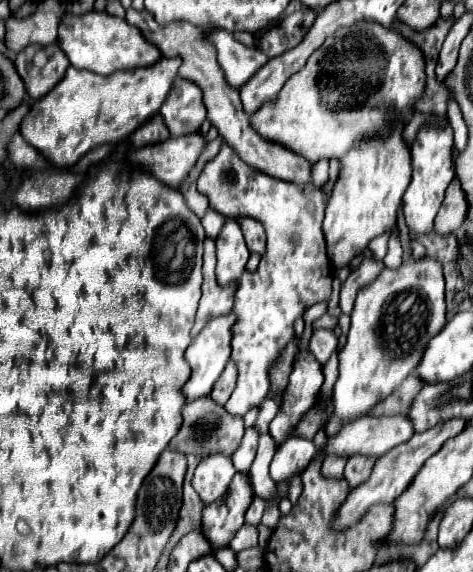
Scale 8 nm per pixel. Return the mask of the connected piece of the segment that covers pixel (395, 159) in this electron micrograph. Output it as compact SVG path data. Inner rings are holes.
M395 126L385 140L361 142L341 158L341 176L337 178L323 220L327 256L335 270L345 268L373 238L389 232L397 224L397 210L411 176L411 154L401 140L401 128Z

